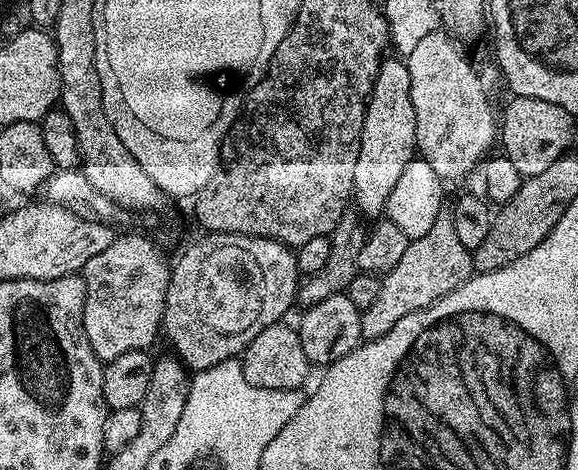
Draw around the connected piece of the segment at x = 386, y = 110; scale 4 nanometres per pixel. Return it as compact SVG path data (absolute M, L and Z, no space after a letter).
M383 57L374 87L370 90L360 136L360 152L356 160L352 202L358 213L370 220L377 219L385 211L388 196L392 196L392 188L396 188L404 168L408 168L408 164L416 157L418 144L408 68L401 57L390 57Z

